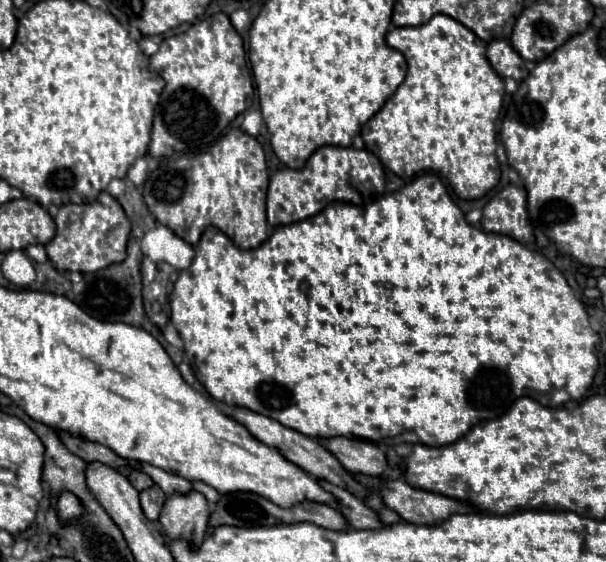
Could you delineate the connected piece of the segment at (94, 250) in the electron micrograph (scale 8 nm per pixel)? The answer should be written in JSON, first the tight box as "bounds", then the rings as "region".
{"bounds":[46,192,130,272],"region":[[[102,192],[102,202],[92,204],[64,204],[56,216],[56,236],[46,244],[46,252],[56,270],[76,270],[76,272],[96,272],[114,262],[126,258],[126,240],[130,232],[130,222],[108,192]]]}

